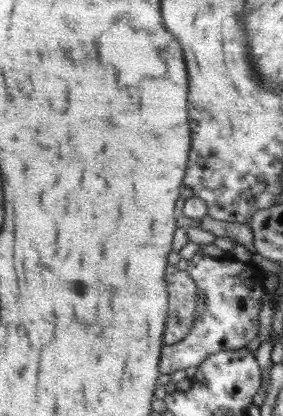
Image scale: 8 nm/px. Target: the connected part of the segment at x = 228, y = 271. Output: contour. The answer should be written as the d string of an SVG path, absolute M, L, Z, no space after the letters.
M196 252L191 260L188 260L186 271L195 281L198 294L196 313L191 330L174 345L162 347L160 351L159 371L161 377L166 379L176 371L185 370L190 367L199 367L208 357L218 351L236 350L246 348L252 339L258 336L260 323L258 322L260 309L262 307L262 297L265 293L263 281L264 273L256 266L246 265L246 262L239 260L222 260L204 256L201 252Z

